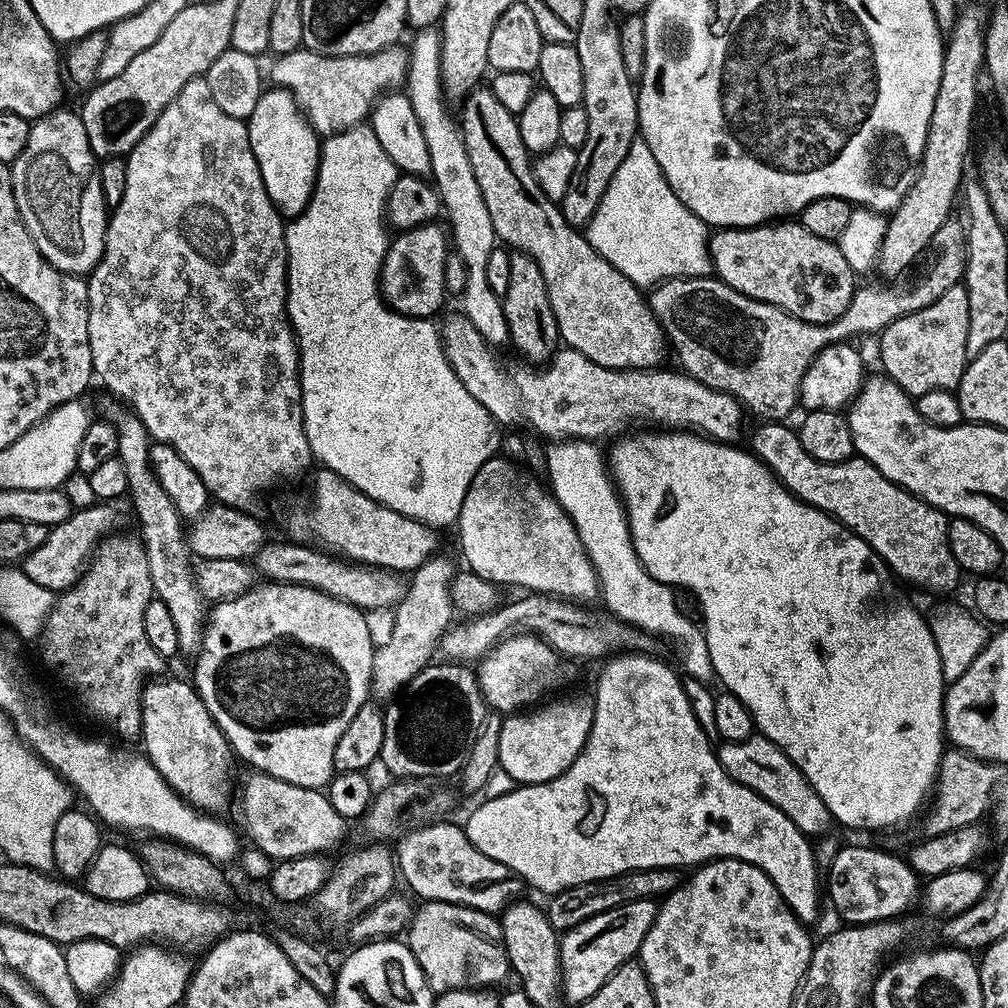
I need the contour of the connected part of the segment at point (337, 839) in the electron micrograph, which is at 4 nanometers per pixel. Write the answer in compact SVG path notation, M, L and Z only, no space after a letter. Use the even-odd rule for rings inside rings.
M253 771L240 804L244 810L244 828L253 845L265 852L273 862L293 860L299 856L328 854L344 840L346 822L321 789L294 786L282 778Z

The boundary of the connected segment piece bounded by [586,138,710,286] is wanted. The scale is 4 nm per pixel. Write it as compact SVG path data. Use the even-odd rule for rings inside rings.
M643 138L632 143L630 154L610 178L598 210L586 225L586 235L592 249L637 286L652 286L665 278L702 276L710 268L706 225L674 194Z

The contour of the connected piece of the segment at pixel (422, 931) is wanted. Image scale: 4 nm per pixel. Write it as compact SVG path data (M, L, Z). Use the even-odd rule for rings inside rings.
M425 900L413 911L412 918L406 926L406 943L408 949L418 958L418 966L426 974L428 984L433 990L462 988L481 983L496 967L505 963L503 938L497 917L490 912L474 910L461 904Z

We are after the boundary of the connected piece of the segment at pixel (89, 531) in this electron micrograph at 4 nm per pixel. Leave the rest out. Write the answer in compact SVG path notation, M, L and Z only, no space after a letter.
M96 502L93 508L73 511L60 525L50 528L46 542L34 550L22 562L22 570L30 582L38 582L38 586L46 586L54 594L67 592L81 576L84 575L86 565L94 555L94 549L100 541L109 535L116 524L116 512L111 503Z

